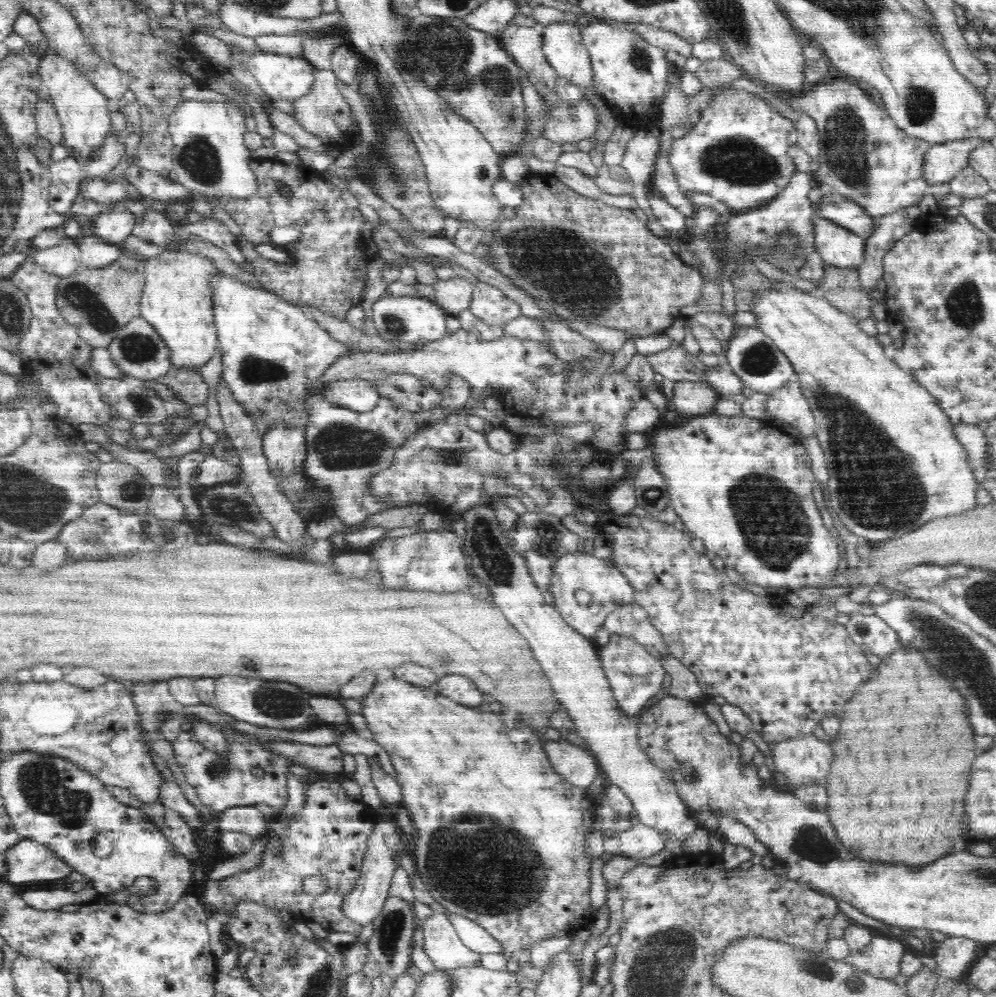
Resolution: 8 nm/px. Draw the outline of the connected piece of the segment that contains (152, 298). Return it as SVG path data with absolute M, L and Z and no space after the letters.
M186 251L165 253L154 258L144 259L144 261L146 282L140 301L139 316L156 329L157 334L168 347L173 368L195 368L199 371L206 362L212 360L212 356L219 346L209 282L220 272L209 258L192 255Z

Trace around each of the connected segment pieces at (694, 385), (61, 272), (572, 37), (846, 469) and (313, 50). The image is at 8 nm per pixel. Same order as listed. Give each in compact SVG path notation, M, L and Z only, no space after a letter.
M675 381L672 404L674 410L690 417L713 414L714 406L721 397L707 382Z
M60 242L56 247L36 250L29 254L30 259L42 267L42 270L55 274L59 278L70 276L82 264L77 242Z
M568 19L546 25L541 31L543 53L557 75L584 91L592 88L592 65L582 42L581 27Z
M771 282L770 286L754 288L753 292L755 292L755 298L750 312L755 314L757 318L753 327L761 330L768 338L772 339L777 348L792 363L799 377L798 381L801 385L802 395L807 398L811 413L816 421L815 436L822 447L829 474L826 488L828 490L826 507L835 510L840 520L859 537L859 540L868 541L872 546L877 545L880 541L904 536L910 530L922 526L924 522L928 522L928 520L932 520L936 516L958 514L962 510L972 510L976 506L975 492L978 481L974 477L974 470L969 467L966 450L955 439L953 424L935 401L935 398L915 381L913 374L900 368L896 361L888 359L884 355L884 346L880 344L876 336L873 337L864 333L854 317L850 317L848 313L834 308L824 296L818 293L807 293L782 282Z
M344 29L336 36L322 36L322 38L306 38L302 40L302 57L313 67L320 70L331 70L332 51L339 46L350 46L349 35Z

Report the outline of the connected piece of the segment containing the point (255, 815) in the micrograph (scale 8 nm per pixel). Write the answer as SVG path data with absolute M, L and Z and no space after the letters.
M256 805L236 806L218 814L219 831L236 831L250 836L264 835L268 821Z

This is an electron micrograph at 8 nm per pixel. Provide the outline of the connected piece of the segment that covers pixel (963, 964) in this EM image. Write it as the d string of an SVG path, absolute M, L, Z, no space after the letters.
M960 936L949 937L936 943L933 958L936 961L935 973L940 978L959 980L962 972L970 968L970 964L977 960L976 950L980 942Z

